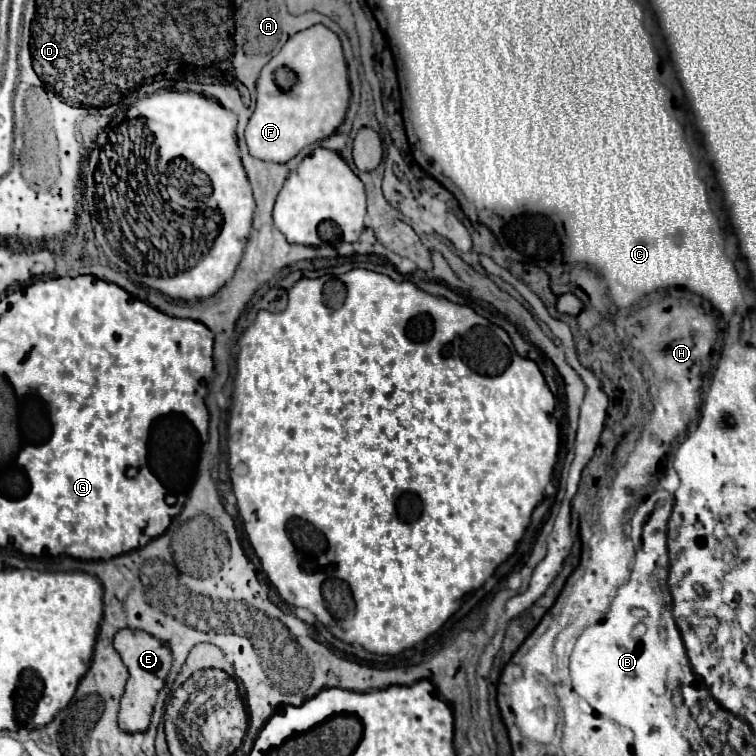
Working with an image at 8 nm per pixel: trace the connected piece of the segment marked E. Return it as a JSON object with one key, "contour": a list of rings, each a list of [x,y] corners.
{"contour":[[[120,629],[114,637],[114,649],[120,653],[124,665],[130,671],[130,679],[126,683],[126,691],[122,695],[120,703],[120,713],[118,713],[118,723],[122,731],[136,733],[136,731],[146,731],[150,725],[152,709],[158,697],[158,691],[164,687],[166,675],[172,667],[172,653],[168,645],[144,631],[134,631],[134,629]]]}

